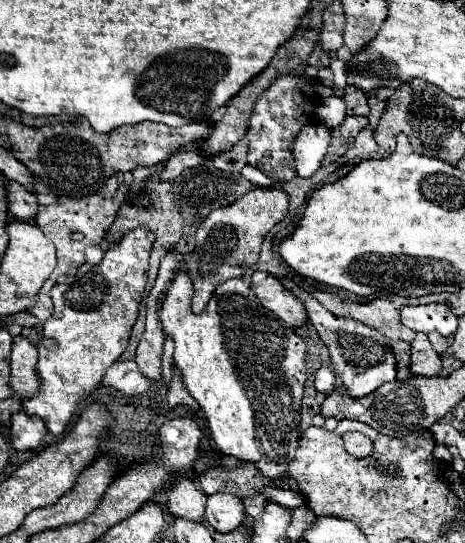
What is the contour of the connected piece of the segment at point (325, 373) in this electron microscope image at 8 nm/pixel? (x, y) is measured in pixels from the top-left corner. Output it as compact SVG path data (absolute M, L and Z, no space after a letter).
M325 365L317 369L313 383L315 383L315 389L317 389L319 393L329 395L329 393L337 391L337 387L335 387L335 373L333 373L329 367L325 367Z

